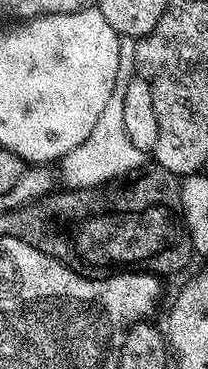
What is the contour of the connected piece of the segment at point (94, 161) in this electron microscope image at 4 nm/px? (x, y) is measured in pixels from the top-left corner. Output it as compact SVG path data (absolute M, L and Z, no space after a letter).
M116 91L111 95L108 107L104 107L100 119L96 119L92 135L88 135L88 139L84 139L80 147L68 151L61 160L60 175L66 179L67 186L75 189L93 189L94 186L105 185L116 177L125 177L142 164L144 154L140 151L140 147L133 145L132 139L128 139L128 131L124 131L124 95L121 91Z

